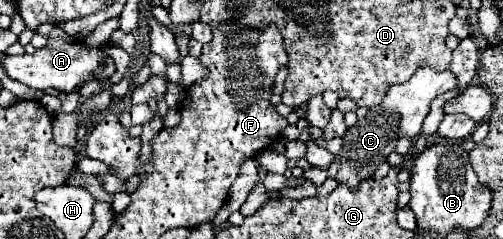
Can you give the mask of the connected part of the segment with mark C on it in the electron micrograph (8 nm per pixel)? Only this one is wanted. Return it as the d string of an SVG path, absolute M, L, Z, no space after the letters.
M421 67L417 69L417 73L399 85L393 85L389 89L389 93L385 95L385 101L375 107L369 109L367 115L363 119L359 119L353 127L347 129L347 133L343 135L343 147L339 153L339 173L337 173L337 183L339 185L351 185L353 189L359 185L359 181L367 181L373 177L375 169L387 161L389 153L395 151L395 143L399 137L417 137L423 121L429 113L431 101L449 91L455 89L457 79L451 71L445 73L437 73L429 67Z

